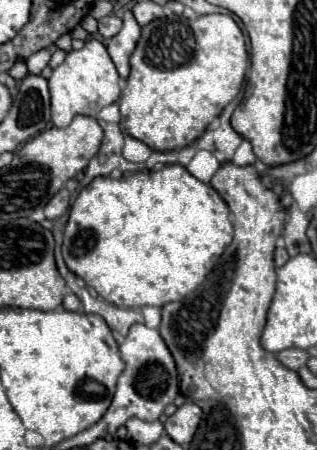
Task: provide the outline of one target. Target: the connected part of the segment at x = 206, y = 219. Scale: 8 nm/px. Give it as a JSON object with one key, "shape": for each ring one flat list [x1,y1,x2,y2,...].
{"shape":[[171,164,165,166,159,172,133,172,133,174,123,174,121,178,95,178,87,188,83,188,77,196,77,200,71,206,69,212,69,222,65,226,65,240,63,240,63,258,65,264,69,266,71,272,75,272,79,278,85,280,87,286,95,288,97,294,101,298,105,298,107,302,121,306,121,308,143,308,143,306,163,306,167,302,173,300,183,300,189,292,193,292,205,278,207,274,217,266,223,250,231,244,233,240,233,224,231,224,231,216,229,216,229,206,225,204,225,200,217,194,215,188,211,188,209,184,197,180,195,176,191,176,181,164]]}

